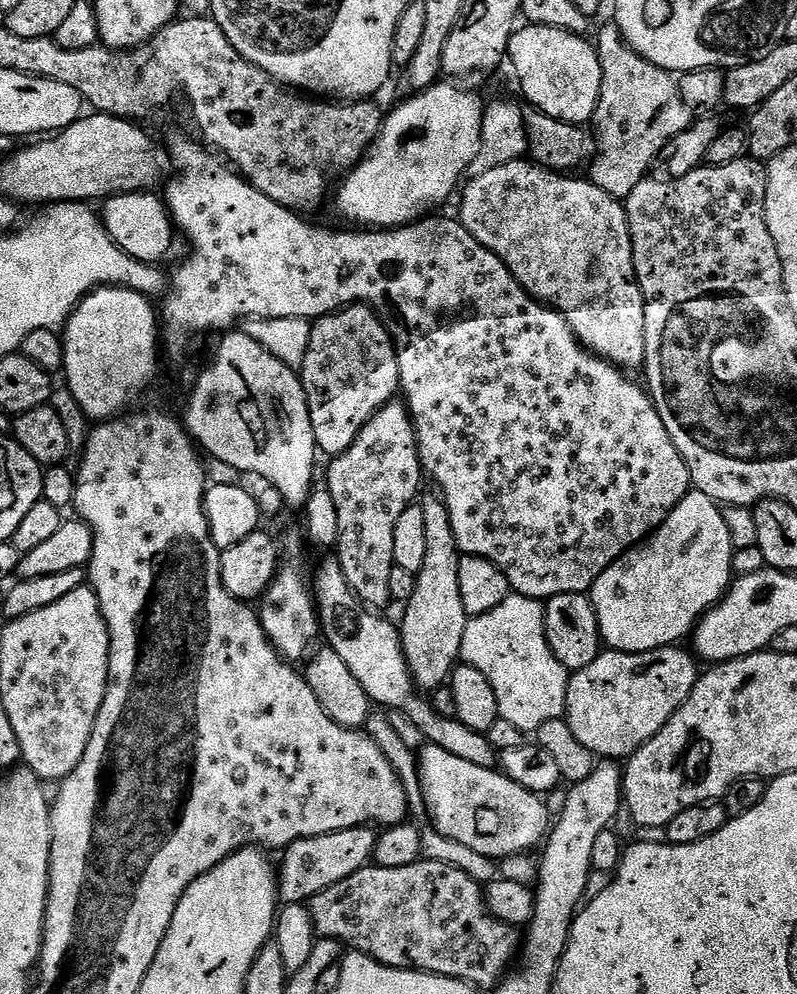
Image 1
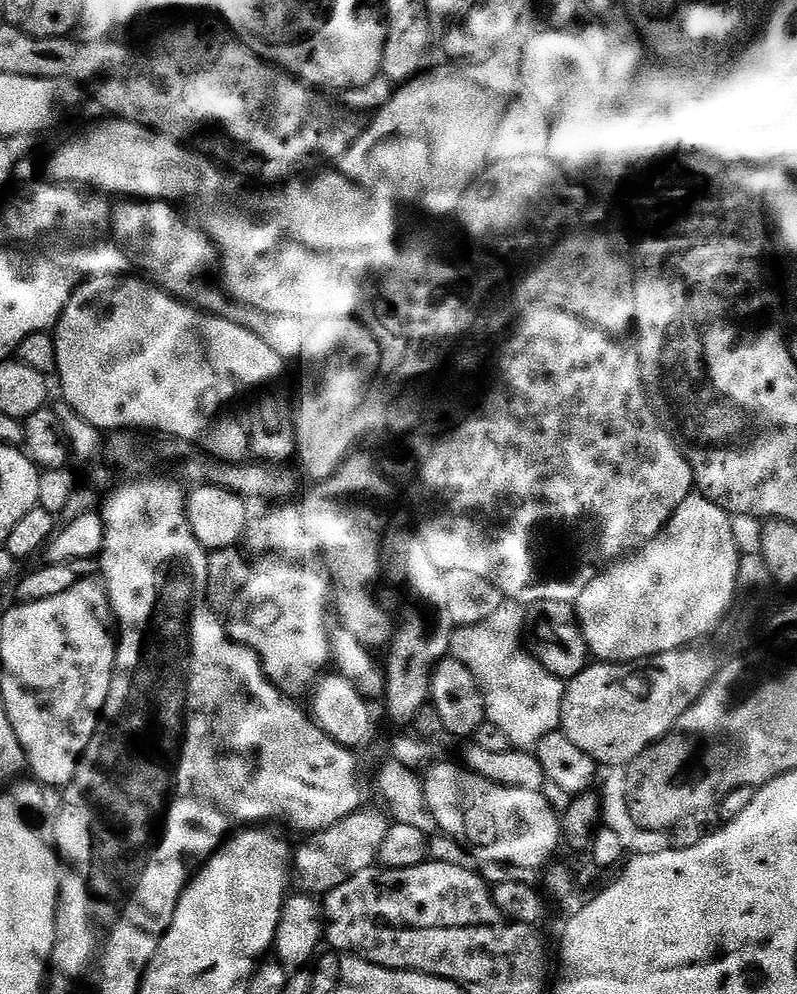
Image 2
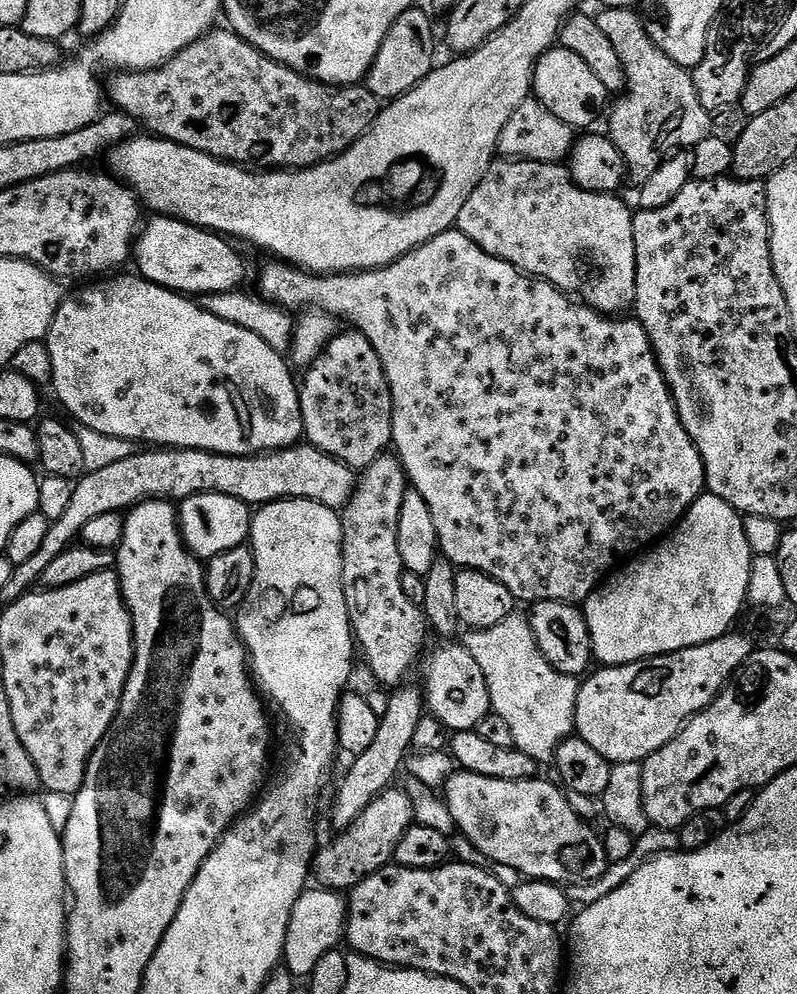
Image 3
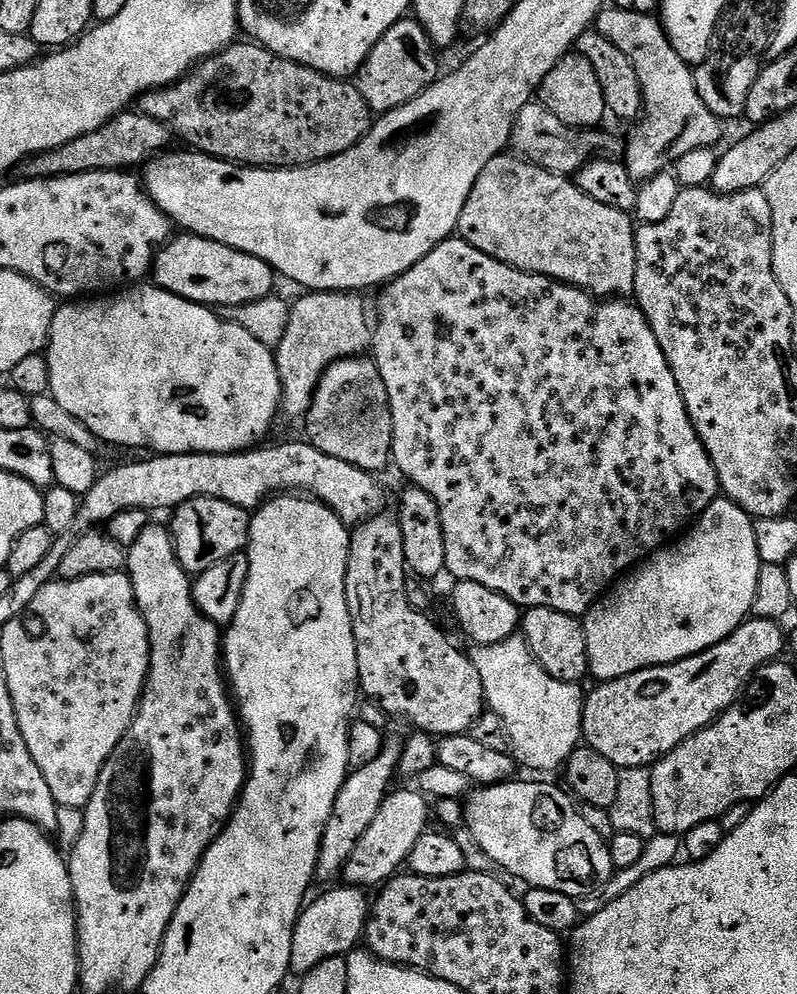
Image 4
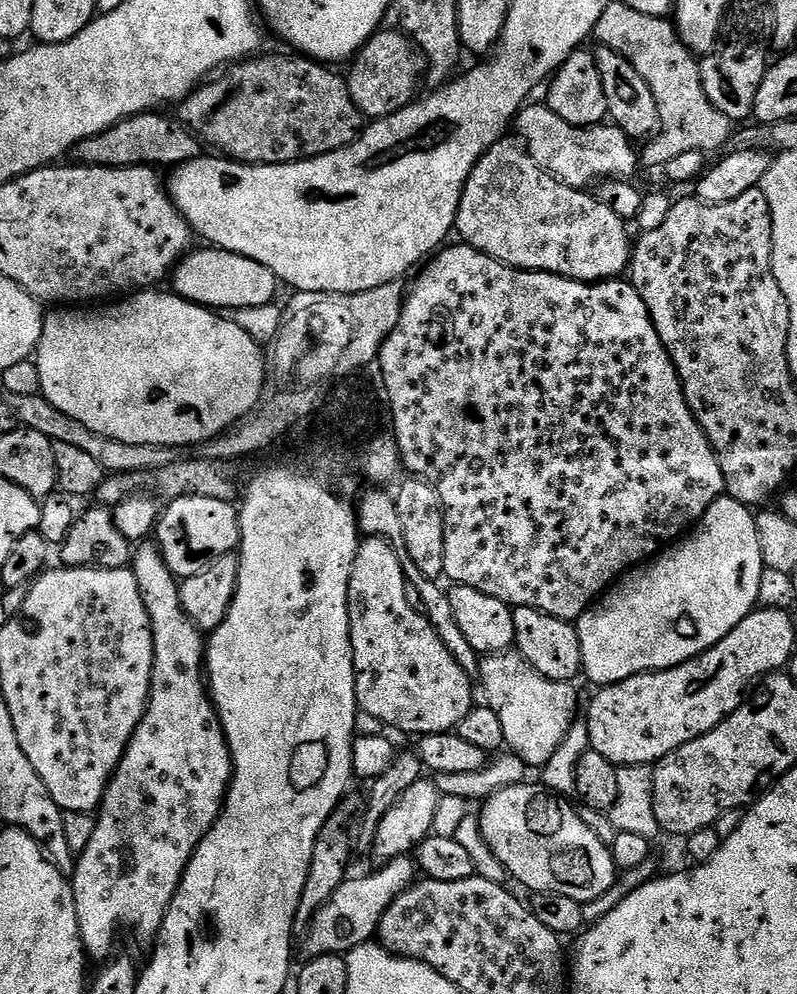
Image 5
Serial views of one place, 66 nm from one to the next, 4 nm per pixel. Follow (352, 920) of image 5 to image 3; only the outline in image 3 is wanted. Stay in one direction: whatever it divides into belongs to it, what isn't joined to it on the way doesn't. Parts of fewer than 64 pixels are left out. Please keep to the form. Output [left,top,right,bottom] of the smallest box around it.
[283,886,347,977]

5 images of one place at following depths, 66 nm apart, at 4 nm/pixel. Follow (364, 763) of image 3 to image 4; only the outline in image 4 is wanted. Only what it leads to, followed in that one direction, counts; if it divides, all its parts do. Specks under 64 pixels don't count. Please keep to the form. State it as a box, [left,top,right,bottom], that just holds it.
[316,743,400,880]

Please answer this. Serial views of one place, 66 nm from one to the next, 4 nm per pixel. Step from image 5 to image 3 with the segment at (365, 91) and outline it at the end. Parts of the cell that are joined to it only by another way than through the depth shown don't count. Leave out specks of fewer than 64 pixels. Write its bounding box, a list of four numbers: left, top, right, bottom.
[366,6,436,102]

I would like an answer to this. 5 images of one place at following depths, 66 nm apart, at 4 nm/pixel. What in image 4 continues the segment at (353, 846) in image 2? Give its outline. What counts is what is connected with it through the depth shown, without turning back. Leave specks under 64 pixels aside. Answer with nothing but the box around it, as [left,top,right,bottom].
[342,787,430,890]

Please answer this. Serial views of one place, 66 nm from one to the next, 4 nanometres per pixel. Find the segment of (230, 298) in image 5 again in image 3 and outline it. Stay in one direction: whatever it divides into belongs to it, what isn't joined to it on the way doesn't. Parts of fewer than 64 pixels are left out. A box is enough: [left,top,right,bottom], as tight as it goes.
[134,214,244,298]

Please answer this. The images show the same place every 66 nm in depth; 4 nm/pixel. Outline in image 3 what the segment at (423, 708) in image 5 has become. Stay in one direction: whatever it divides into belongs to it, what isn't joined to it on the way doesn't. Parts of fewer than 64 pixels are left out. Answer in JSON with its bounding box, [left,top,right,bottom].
[342,455,492,734]

